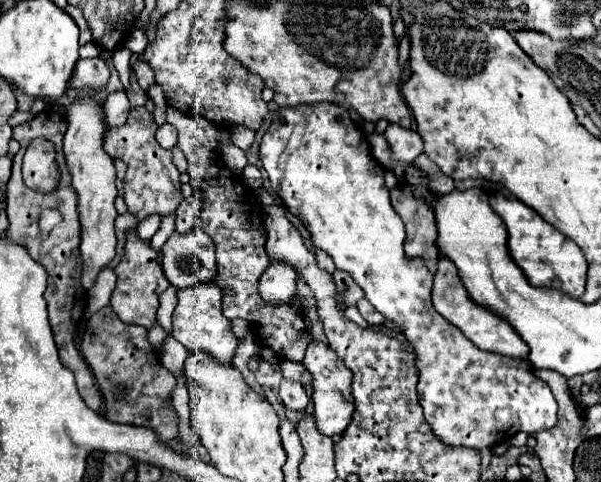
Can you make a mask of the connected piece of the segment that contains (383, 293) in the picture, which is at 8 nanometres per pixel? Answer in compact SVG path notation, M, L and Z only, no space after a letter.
M301 105L297 109L279 109L275 115L273 115L273 123L271 127L267 129L267 133L263 135L263 141L261 141L261 149L259 149L259 157L263 161L263 167L271 179L271 187L273 191L283 199L285 207L297 215L301 219L301 223L307 227L307 231L311 233L313 237L313 245L323 249L337 265L337 269L349 273L357 285L365 291L365 297L367 301L391 323L395 323L397 327L401 327L403 335L407 337L407 341L411 343L413 347L413 353L415 353L415 367L417 367L417 373L419 373L419 383L417 383L417 393L419 393L419 403L423 407L423 413L425 413L425 421L431 425L433 433L443 439L447 445L461 445L461 447L471 447L471 449L483 449L483 447L489 447L489 445L495 445L495 443L503 443L503 441L509 441L515 433L519 431L525 431L525 433L537 433L537 431L545 431L545 429L551 429L555 423L557 423L557 401L549 389L549 385L545 385L545 381L541 381L533 367L529 365L527 359L515 359L515 357L505 357L505 355L495 355L495 353L489 353L489 351L483 351L479 347L475 347L463 333L461 329L453 327L453 323L445 321L443 315L439 315L431 303L431 287L433 287L433 273L427 269L425 261L421 257L407 257L405 255L405 249L403 249L403 243L405 243L405 225L401 223L401 217L397 215L397 211L393 209L391 201L389 201L389 189L385 189L383 185L383 173L385 173L385 167L375 161L369 153L369 145L367 145L367 139L365 135L361 133L361 129L351 121L349 117L349 111L347 109L341 109L339 105Z

